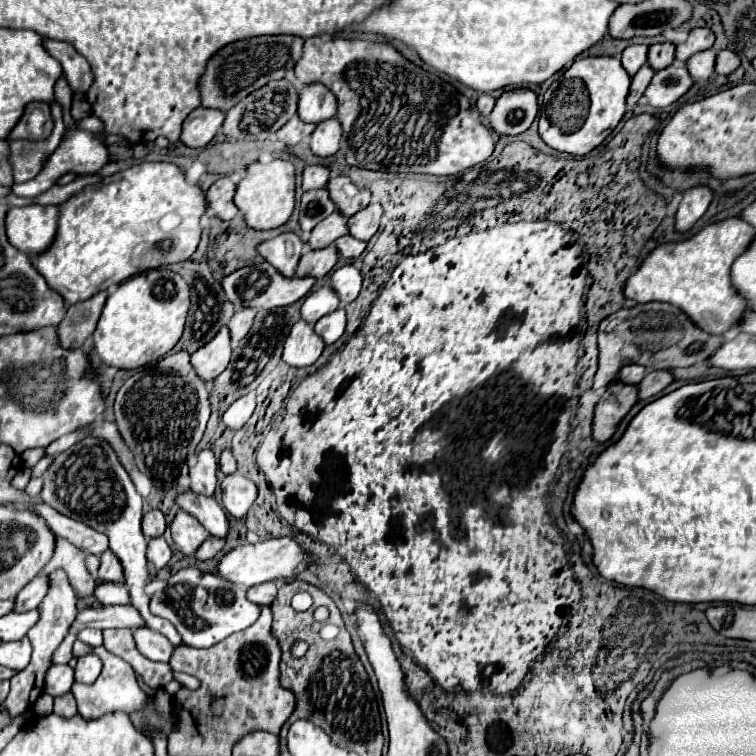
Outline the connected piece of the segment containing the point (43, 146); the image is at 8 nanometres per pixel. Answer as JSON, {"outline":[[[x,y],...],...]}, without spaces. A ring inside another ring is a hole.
{"outline":[[[59,102],[51,106],[51,118],[54,128],[51,134],[43,140],[9,140],[9,162],[13,168],[13,180],[25,182],[27,178],[33,178],[43,162],[53,154],[53,150],[59,146],[61,136],[65,134],[63,110]]]}

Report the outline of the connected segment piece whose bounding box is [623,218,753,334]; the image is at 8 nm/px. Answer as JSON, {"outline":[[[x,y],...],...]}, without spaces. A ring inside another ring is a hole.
{"outline":[[[741,218],[713,222],[681,242],[665,242],[647,254],[641,266],[625,280],[623,294],[635,302],[667,302],[681,308],[709,334],[725,334],[747,310],[743,298],[731,288],[729,266],[753,238],[753,228]]]}

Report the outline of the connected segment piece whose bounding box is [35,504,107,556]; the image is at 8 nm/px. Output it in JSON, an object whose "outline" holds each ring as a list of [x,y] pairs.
{"outline":[[[37,504],[37,514],[41,514],[51,530],[59,536],[59,538],[67,538],[73,546],[81,548],[83,552],[87,554],[95,554],[95,556],[101,556],[103,550],[107,548],[107,538],[105,534],[85,526],[83,522],[77,522],[73,518],[65,518],[63,514],[59,514],[57,510],[53,510],[51,506],[45,506],[45,504]]]}

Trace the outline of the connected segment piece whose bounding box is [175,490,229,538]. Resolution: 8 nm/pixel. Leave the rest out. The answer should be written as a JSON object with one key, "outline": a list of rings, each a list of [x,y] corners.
{"outline":[[[187,490],[183,494],[177,494],[175,504],[181,510],[185,510],[187,514],[195,516],[205,526],[205,530],[211,536],[217,536],[217,538],[225,538],[227,536],[227,530],[229,530],[227,514],[215,502],[213,496],[203,496],[203,494],[197,494],[193,490]]]}

